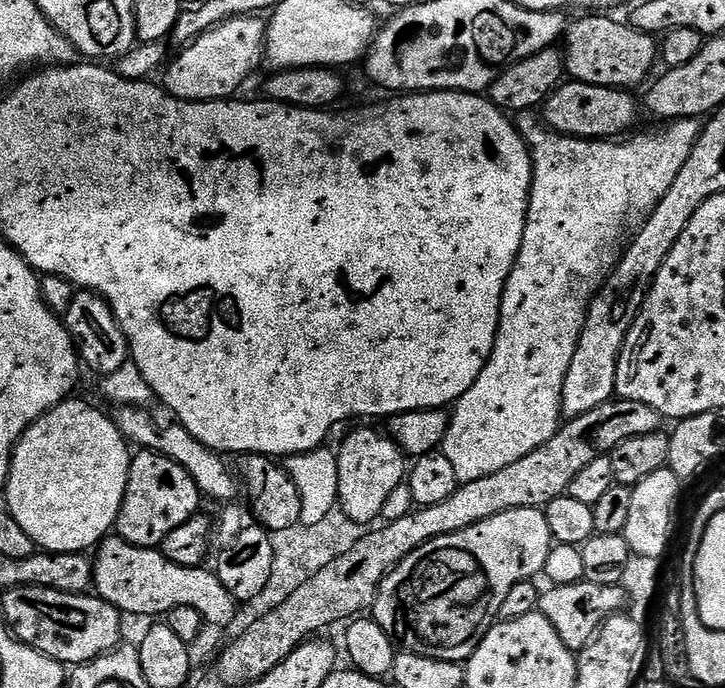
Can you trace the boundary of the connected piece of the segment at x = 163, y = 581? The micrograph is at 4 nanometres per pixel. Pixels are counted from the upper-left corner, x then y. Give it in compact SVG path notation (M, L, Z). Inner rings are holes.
M119 538L105 539L96 554L92 570L95 595L119 608L121 613L164 618L178 606L190 606L190 610L198 610L198 614L202 614L208 626L224 626L236 613L237 601L216 577L215 571L208 569L207 572L207 567L178 566L178 562L170 562L163 551L139 548Z

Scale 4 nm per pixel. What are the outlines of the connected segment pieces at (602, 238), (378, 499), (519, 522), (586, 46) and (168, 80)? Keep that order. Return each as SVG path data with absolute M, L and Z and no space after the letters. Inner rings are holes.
M535 111L519 113L515 117L514 123L528 144L528 152L532 156L532 193L528 199L528 217L520 253L502 294L500 325L494 342L494 350L490 354L482 374L478 374L474 386L470 386L470 390L466 390L466 394L462 394L451 409L451 420L442 443L443 454L446 458L450 458L450 463L454 465L454 474L458 474L461 484L469 484L478 478L486 478L490 474L498 474L498 470L506 470L506 466L518 462L518 458L526 458L526 454L538 450L538 446L542 446L546 442L550 442L550 438L554 438L554 434L562 426L561 404L566 370L570 370L570 362L574 362L574 354L578 350L578 338L582 334L584 320L588 316L588 305L592 297L604 287L612 269L620 261L622 245L625 243L624 231L627 230L628 223L635 216L647 217L655 209L660 199L670 190L670 186L674 186L674 178L678 178L678 170L682 170L682 166L686 166L686 158L690 158L696 140L699 139L702 131L701 125L695 119L674 120L667 126L661 127L664 129L654 133L653 136L640 136L637 140L625 139L623 142L617 142L612 138L584 140L580 136L564 136L561 132L554 132L547 126L541 126L541 117Z
M356 428L338 448L338 496L339 511L354 522L368 526L371 520L381 519L380 511L386 506L386 498L390 498L398 485L405 483L406 455L392 437L383 432L375 432L372 428Z
M511 508L502 514L494 514L474 526L464 528L461 532L451 532L445 536L427 540L420 548L415 548L399 566L388 573L387 578L380 583L379 588L376 590L375 605L370 612L371 619L376 620L378 626L382 626L382 630L386 630L395 637L401 645L404 643L403 647L407 649L407 651L418 654L419 656L425 656L426 658L434 658L435 660L466 662L474 654L474 650L478 650L482 638L486 638L489 627L497 623L500 611L502 610L502 601L505 600L506 594L510 594L510 590L514 590L514 586L518 581L532 580L536 578L536 575L539 577L544 571L546 560L550 558L553 547L554 541L550 534L550 526L546 522L543 511L539 508Z
M584 14L581 20L573 19L566 29L566 35L562 40L562 55L566 72L573 81L581 84L593 84L594 86L606 86L607 88L635 89L635 84L640 84L652 72L656 60L658 64L658 40L657 37L647 36L632 27L631 23L619 24L611 20L608 14Z
M259 15L236 16L233 20L228 20L220 24L217 28L211 28L209 32L203 32L200 37L183 49L184 52L176 61L173 59L167 65L163 73L163 87L169 96L177 96L180 100L189 102L207 102L210 100L227 100L235 97L236 92L248 80L248 75L266 60L266 24Z

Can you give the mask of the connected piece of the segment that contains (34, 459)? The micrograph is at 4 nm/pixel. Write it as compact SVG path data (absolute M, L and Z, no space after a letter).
M69 398L63 400L58 406L54 406L42 418L38 418L24 432L24 436L16 443L16 447L12 454L12 465L10 466L10 474L8 475L8 486L6 495L8 495L7 511L18 522L18 526L22 526L22 530L26 530L26 534L30 534L30 538L34 538L37 549L46 552L78 552L87 553L87 548L95 549L115 529L116 519L120 513L120 507L124 501L126 494L126 482L128 481L128 471L132 465L132 456L129 441L124 439L122 433L116 428L116 424L112 420L111 415L99 412L96 408L91 408L84 400L76 400L77 398Z

